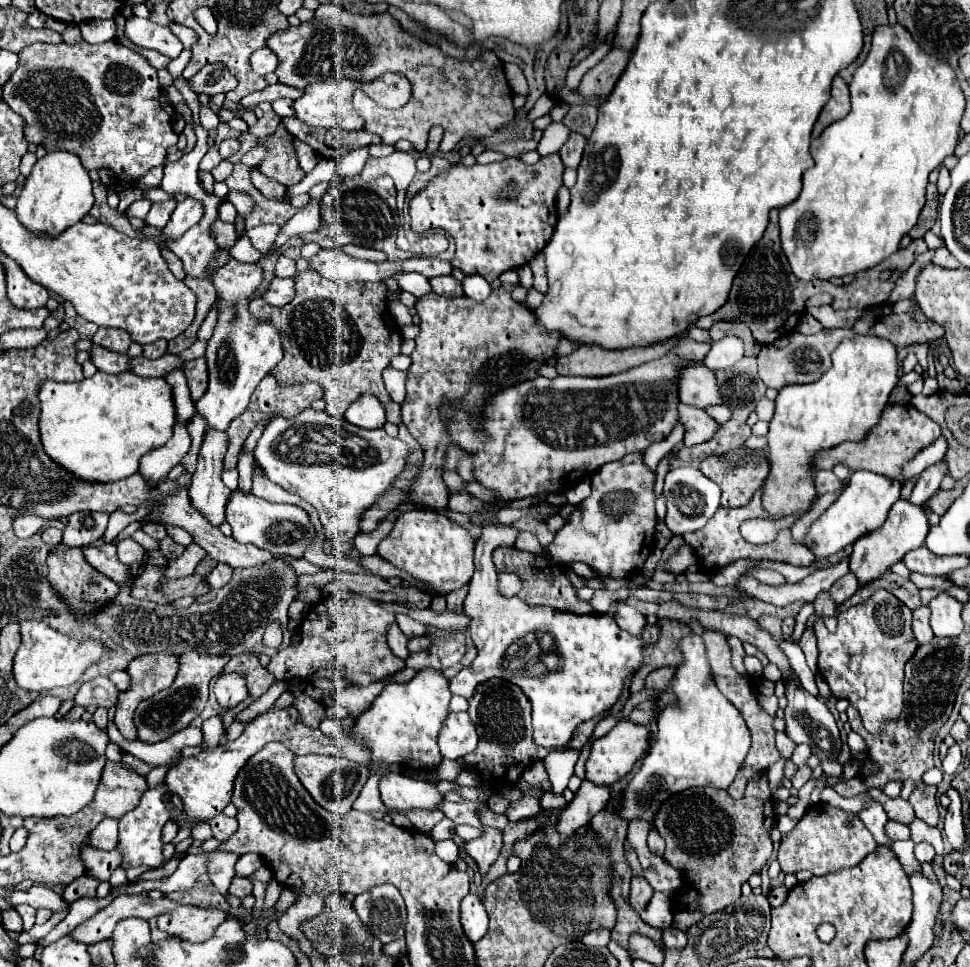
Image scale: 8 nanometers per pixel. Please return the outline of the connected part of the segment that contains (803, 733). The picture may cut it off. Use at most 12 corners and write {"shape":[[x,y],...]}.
{"shape":[[787,685],[787,737],[819,759],[837,759],[839,729],[829,707]]}

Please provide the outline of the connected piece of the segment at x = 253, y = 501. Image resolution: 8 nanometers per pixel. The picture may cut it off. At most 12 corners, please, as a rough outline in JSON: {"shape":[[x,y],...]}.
{"shape":[[233,491],[233,539],[301,559],[317,539],[307,511]]}

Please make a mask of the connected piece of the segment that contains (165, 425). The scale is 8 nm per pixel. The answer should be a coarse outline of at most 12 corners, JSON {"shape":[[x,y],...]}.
{"shape":[[163,377],[45,381],[41,437],[85,481],[117,481],[173,435]]}

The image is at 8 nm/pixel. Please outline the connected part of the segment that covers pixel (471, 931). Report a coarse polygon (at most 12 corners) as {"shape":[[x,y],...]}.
{"shape":[[475,893],[461,901],[461,923],[473,943],[487,933],[487,911]]}

